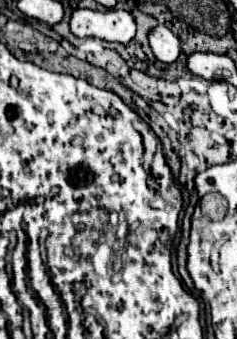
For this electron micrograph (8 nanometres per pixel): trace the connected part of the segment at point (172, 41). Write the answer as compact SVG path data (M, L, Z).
M157 25L155 29L151 29L147 39L153 55L161 63L173 63L179 57L179 39L165 25Z

